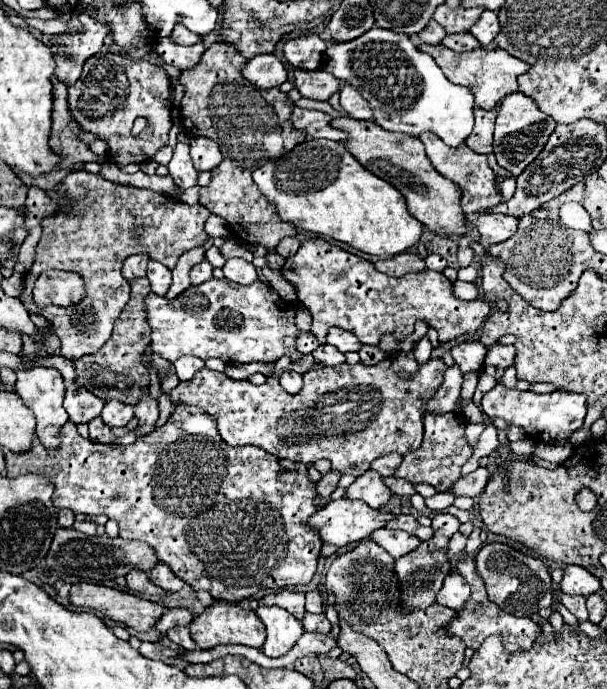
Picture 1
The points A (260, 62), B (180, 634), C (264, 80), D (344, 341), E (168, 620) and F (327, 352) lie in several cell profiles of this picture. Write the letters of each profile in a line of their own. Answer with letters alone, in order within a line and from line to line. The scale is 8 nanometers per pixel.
A C
B
D
E
F

